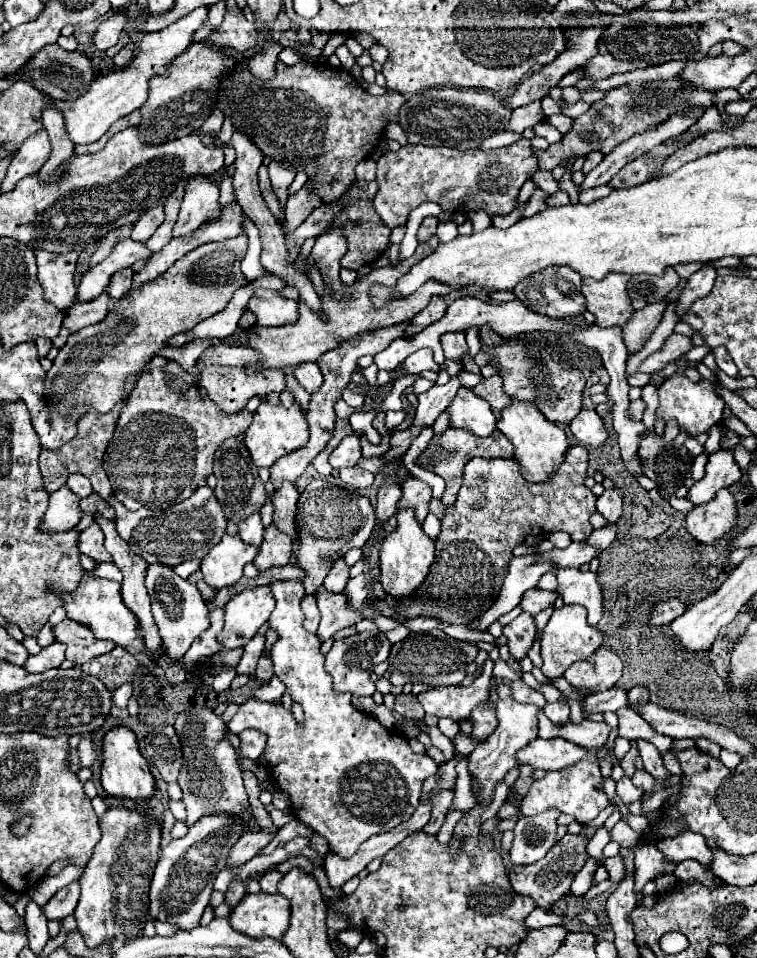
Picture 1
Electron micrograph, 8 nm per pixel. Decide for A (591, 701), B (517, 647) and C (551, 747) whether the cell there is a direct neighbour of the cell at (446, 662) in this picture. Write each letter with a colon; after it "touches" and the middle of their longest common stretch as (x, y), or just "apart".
A: apart
B: apart
C: apart

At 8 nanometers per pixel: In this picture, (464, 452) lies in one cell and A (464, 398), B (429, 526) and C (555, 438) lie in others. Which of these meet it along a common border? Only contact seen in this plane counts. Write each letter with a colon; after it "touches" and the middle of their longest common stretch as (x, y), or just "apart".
A: touches (473, 431)
B: apart
C: touches (508, 439)

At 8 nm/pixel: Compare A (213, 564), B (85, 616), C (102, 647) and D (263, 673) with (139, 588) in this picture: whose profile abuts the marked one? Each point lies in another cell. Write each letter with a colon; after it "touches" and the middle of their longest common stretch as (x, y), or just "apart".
A: apart
B: touches (136, 622)
C: apart
D: apart

